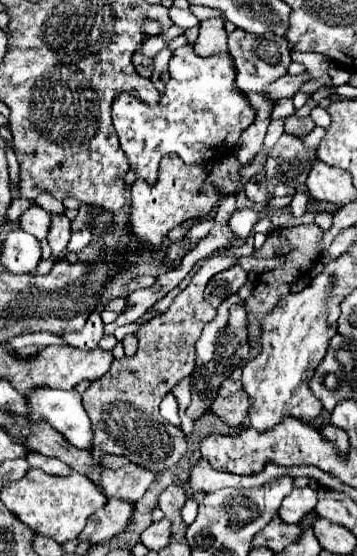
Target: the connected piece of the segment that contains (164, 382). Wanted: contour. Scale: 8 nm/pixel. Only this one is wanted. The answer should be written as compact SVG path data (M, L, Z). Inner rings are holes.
M234 256L206 258L192 276L190 284L174 298L172 306L160 318L144 324L138 330L138 354L132 358L124 356L122 360L114 360L108 374L88 386L84 392L84 408L94 424L96 448L106 454L126 456L130 462L152 472L172 468L188 452L184 432L160 416L158 404L172 386L192 374L196 360L194 344L198 342L202 328L216 316L216 308L204 300L204 288L208 280L236 264L238 258Z

